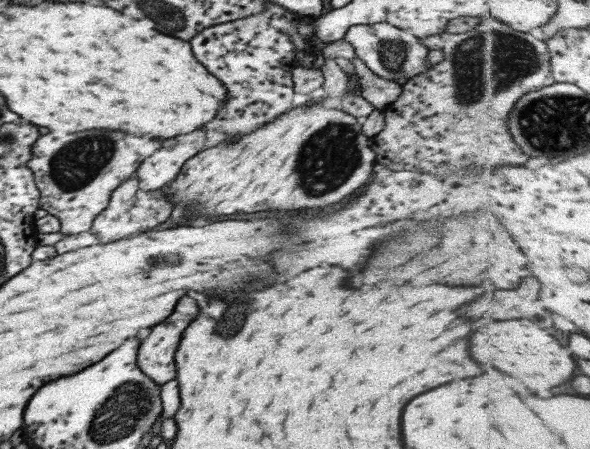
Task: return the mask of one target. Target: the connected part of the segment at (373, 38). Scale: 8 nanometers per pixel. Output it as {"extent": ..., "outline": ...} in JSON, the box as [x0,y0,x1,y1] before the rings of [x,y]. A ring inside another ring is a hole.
{"extent":[344,24,432,82],"outline":[[[357,24],[350,26],[344,35],[344,40],[354,46],[356,56],[358,56],[371,72],[381,75],[383,78],[397,82],[399,78],[415,78],[425,69],[431,69],[432,66],[425,63],[429,49],[421,43],[420,39],[414,34],[409,36],[405,32],[405,26],[399,30],[399,26],[393,30],[393,40],[379,42],[379,26],[377,24]],[[379,46],[393,46],[393,48],[379,48]]]}

